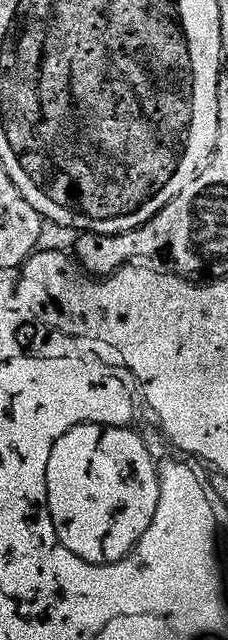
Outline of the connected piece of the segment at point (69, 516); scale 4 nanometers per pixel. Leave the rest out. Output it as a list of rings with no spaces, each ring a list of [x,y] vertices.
[[[77,425],[55,443],[48,459],[46,489],[50,518],[56,523],[60,543],[90,565],[110,564],[126,557],[155,517],[160,484],[153,476],[147,478],[134,472],[134,467],[148,469],[153,458],[152,449],[143,434],[132,430],[121,426]]]

